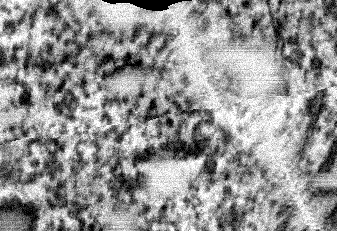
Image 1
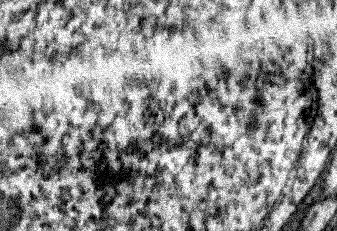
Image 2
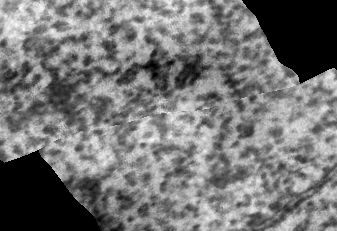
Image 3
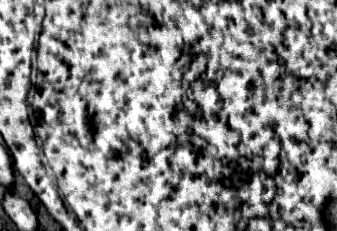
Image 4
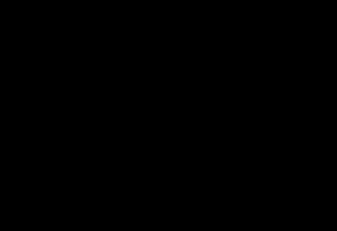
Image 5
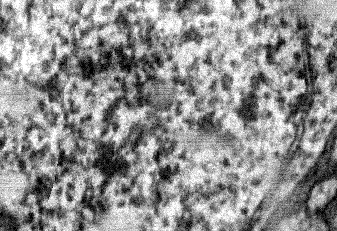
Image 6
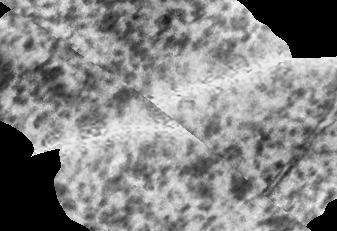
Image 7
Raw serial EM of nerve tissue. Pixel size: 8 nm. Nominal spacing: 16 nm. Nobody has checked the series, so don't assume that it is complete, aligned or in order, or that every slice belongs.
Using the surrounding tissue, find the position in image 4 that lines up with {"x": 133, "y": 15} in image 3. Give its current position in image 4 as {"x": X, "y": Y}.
{"x": 266, "y": 73}

